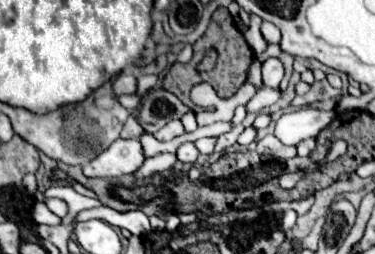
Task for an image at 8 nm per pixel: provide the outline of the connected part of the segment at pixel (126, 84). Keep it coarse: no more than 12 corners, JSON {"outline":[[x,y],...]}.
{"outline":[[120,73],[112,83],[116,95],[136,93],[136,77]]}

